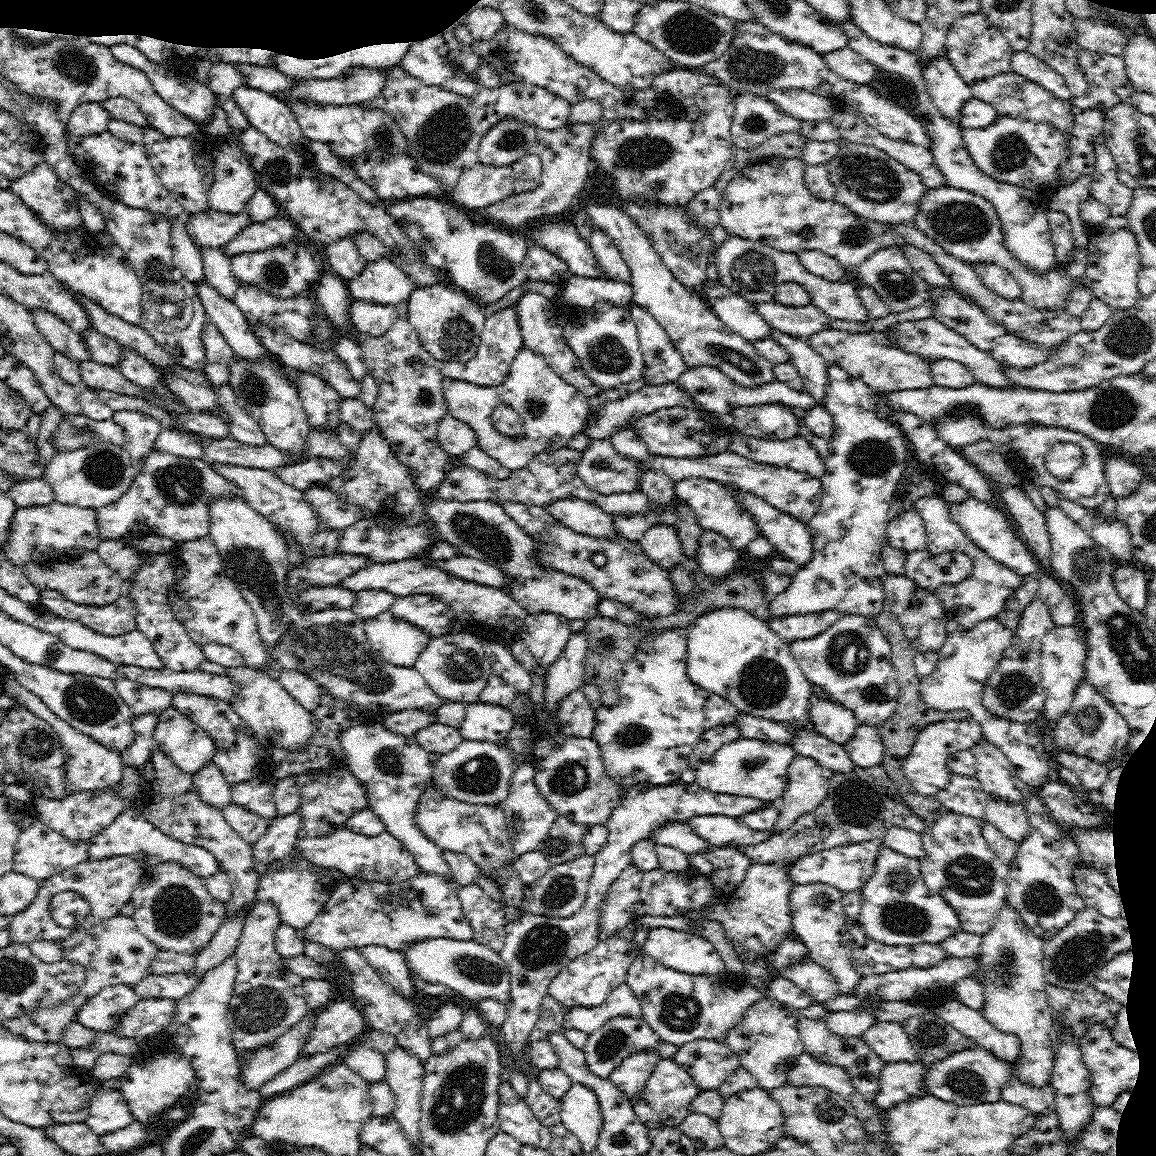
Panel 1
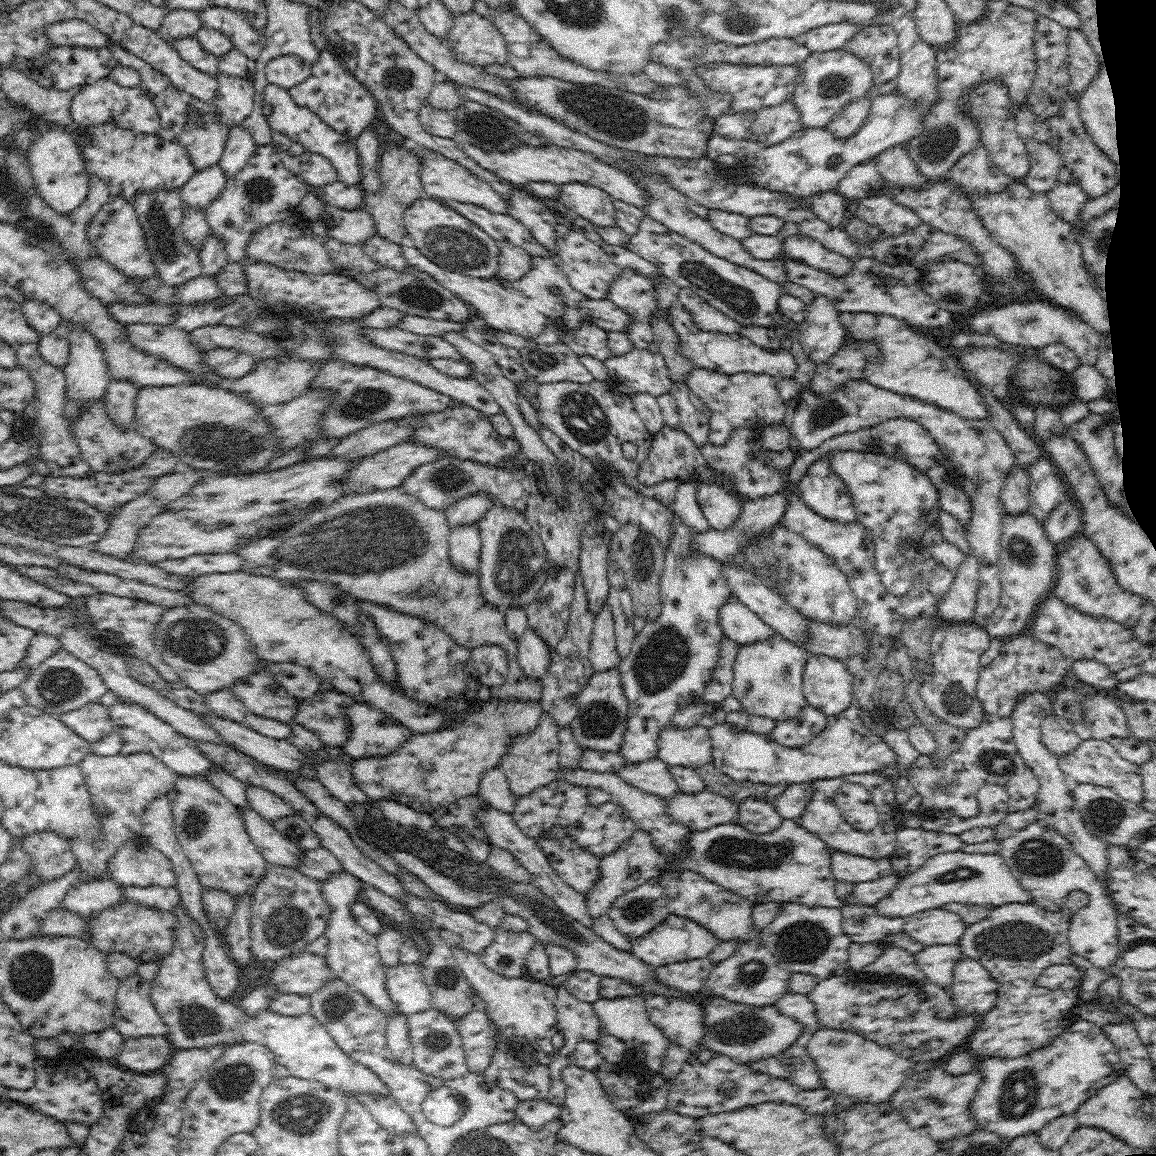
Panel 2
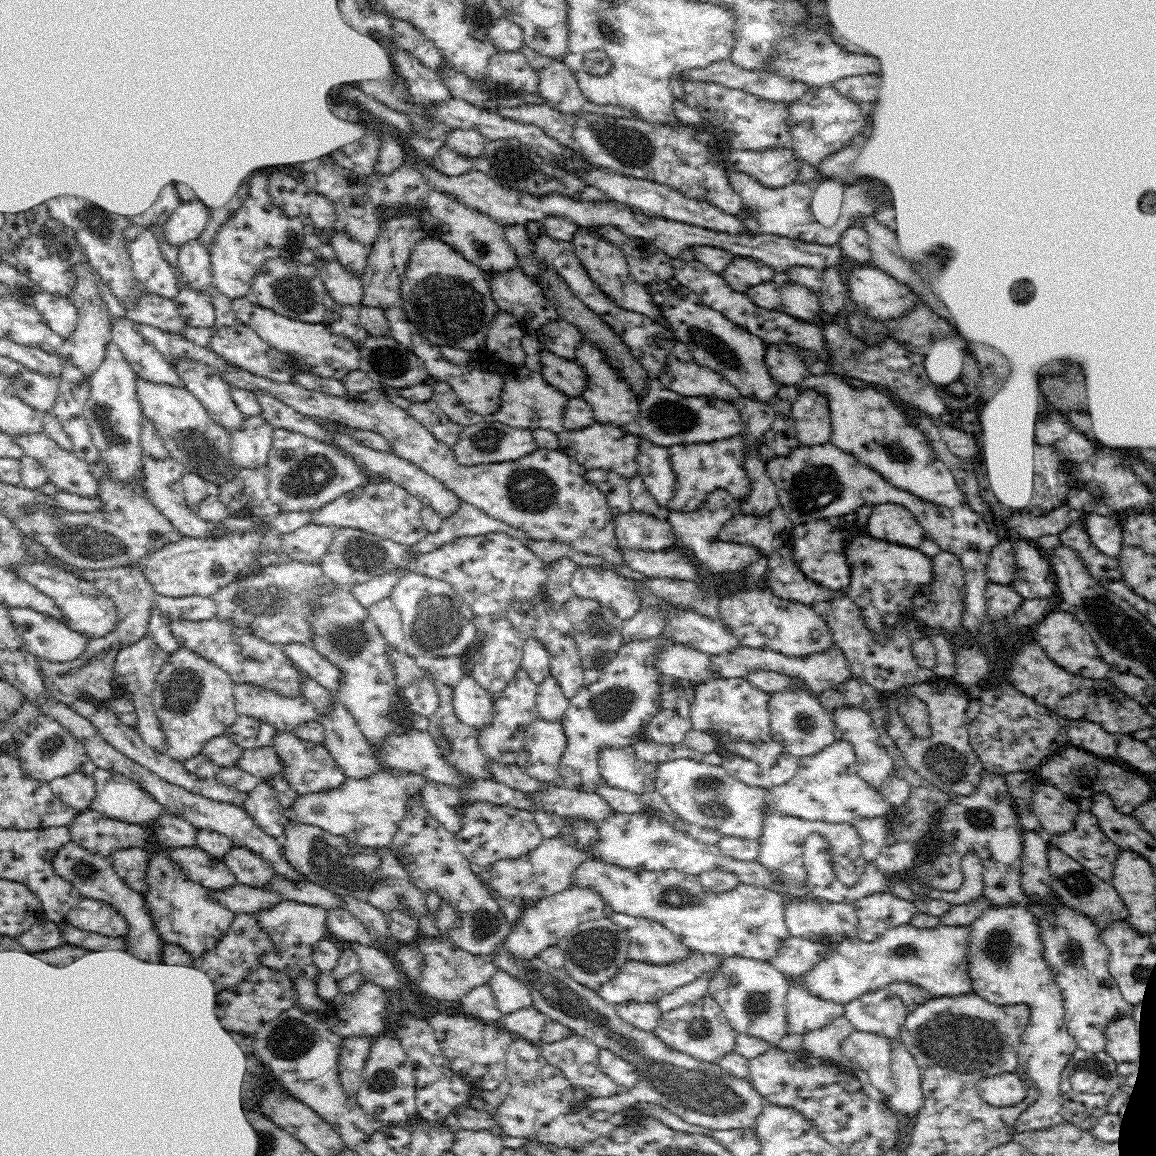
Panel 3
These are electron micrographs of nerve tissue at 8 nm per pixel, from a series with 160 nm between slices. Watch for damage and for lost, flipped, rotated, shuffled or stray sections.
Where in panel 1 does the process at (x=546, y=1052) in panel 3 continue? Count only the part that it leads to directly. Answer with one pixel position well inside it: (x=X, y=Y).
(x=581, y=1111)

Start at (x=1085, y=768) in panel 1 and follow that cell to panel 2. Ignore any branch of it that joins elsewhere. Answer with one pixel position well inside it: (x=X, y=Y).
(x=1079, y=638)

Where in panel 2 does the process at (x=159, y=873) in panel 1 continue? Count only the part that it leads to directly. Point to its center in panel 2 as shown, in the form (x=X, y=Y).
(x=210, y=827)

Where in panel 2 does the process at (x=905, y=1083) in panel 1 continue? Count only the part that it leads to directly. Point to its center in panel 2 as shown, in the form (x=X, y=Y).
(x=937, y=961)

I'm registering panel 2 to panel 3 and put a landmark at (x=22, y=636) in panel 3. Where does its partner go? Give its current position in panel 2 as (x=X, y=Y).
(x=5, y=602)

